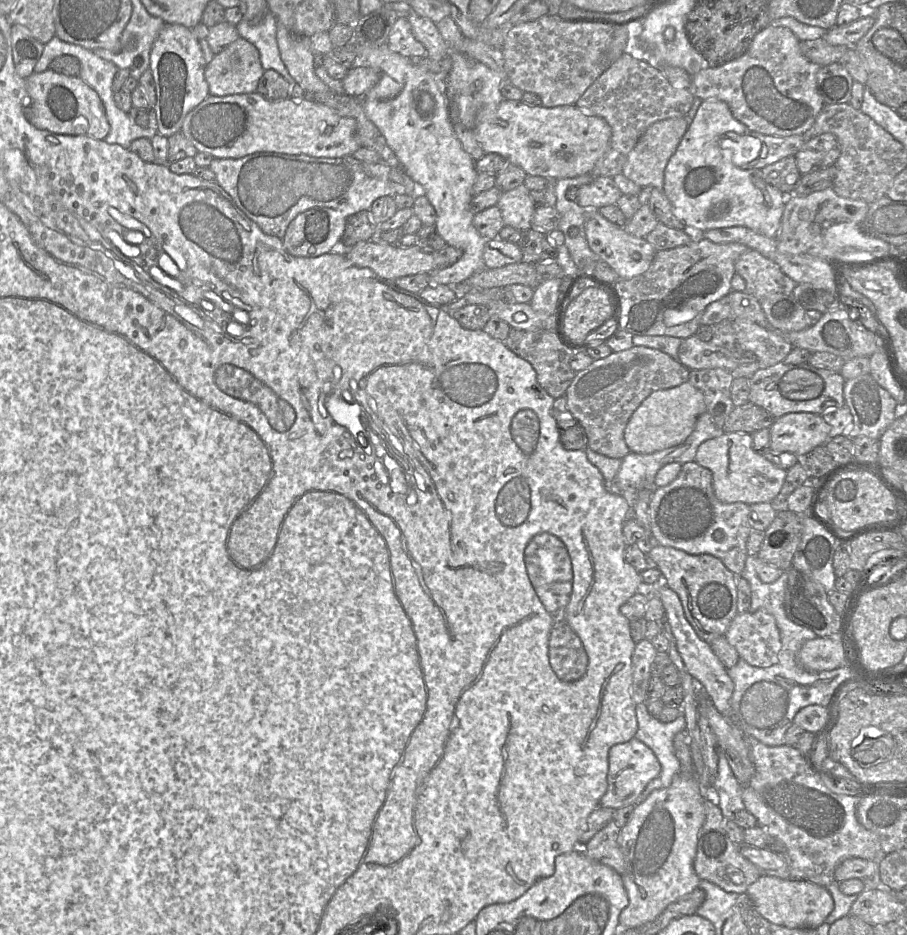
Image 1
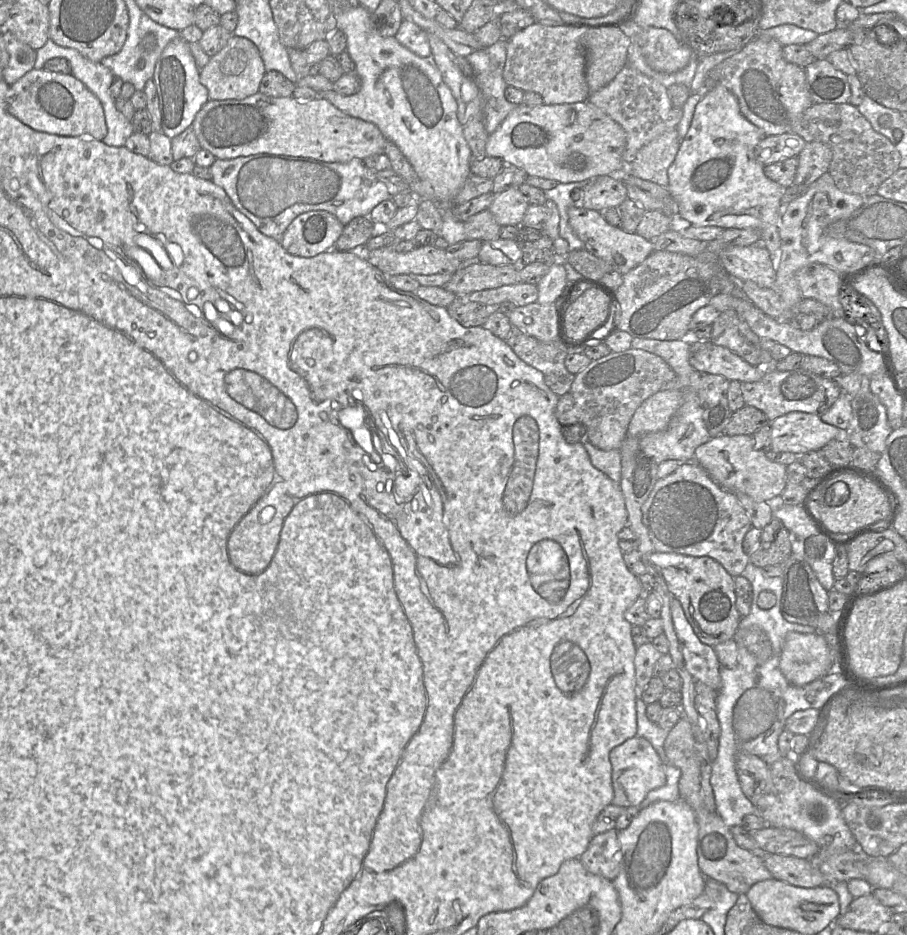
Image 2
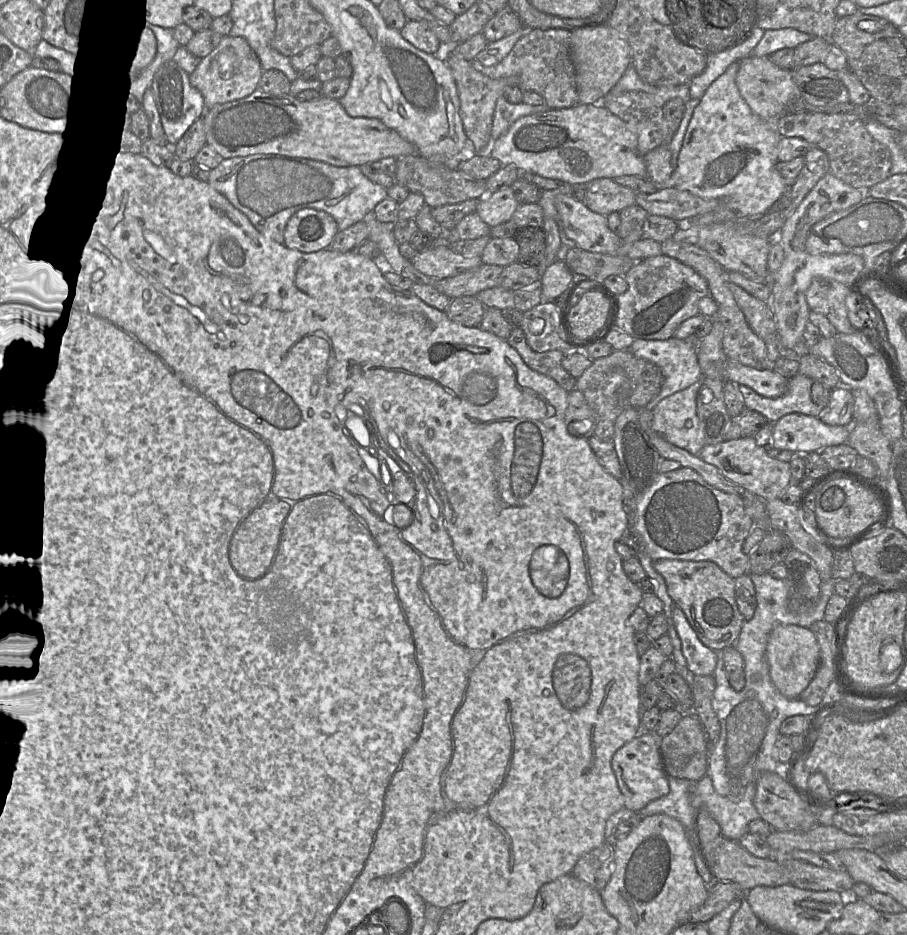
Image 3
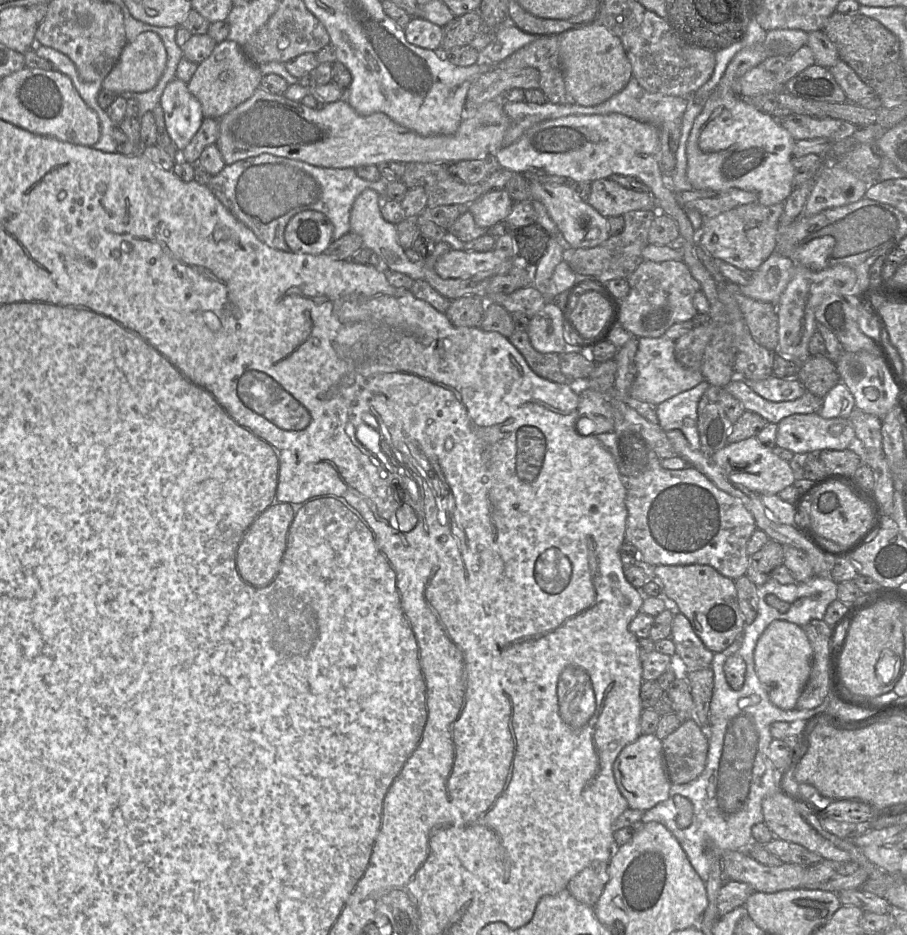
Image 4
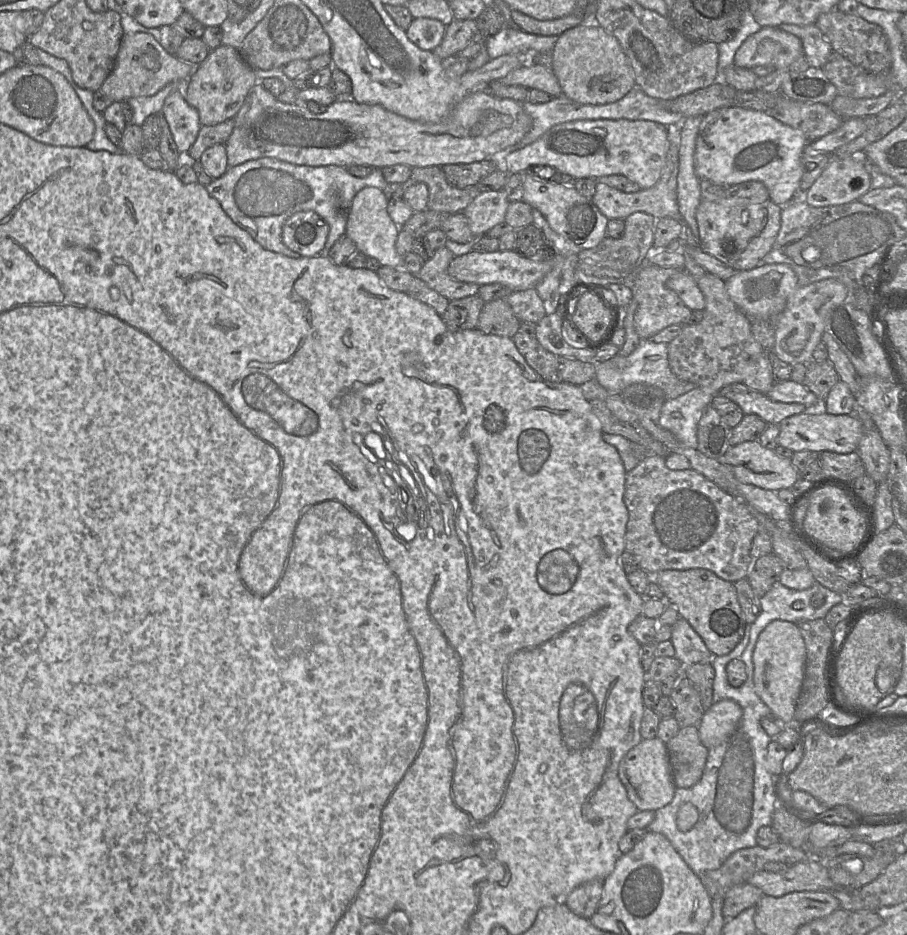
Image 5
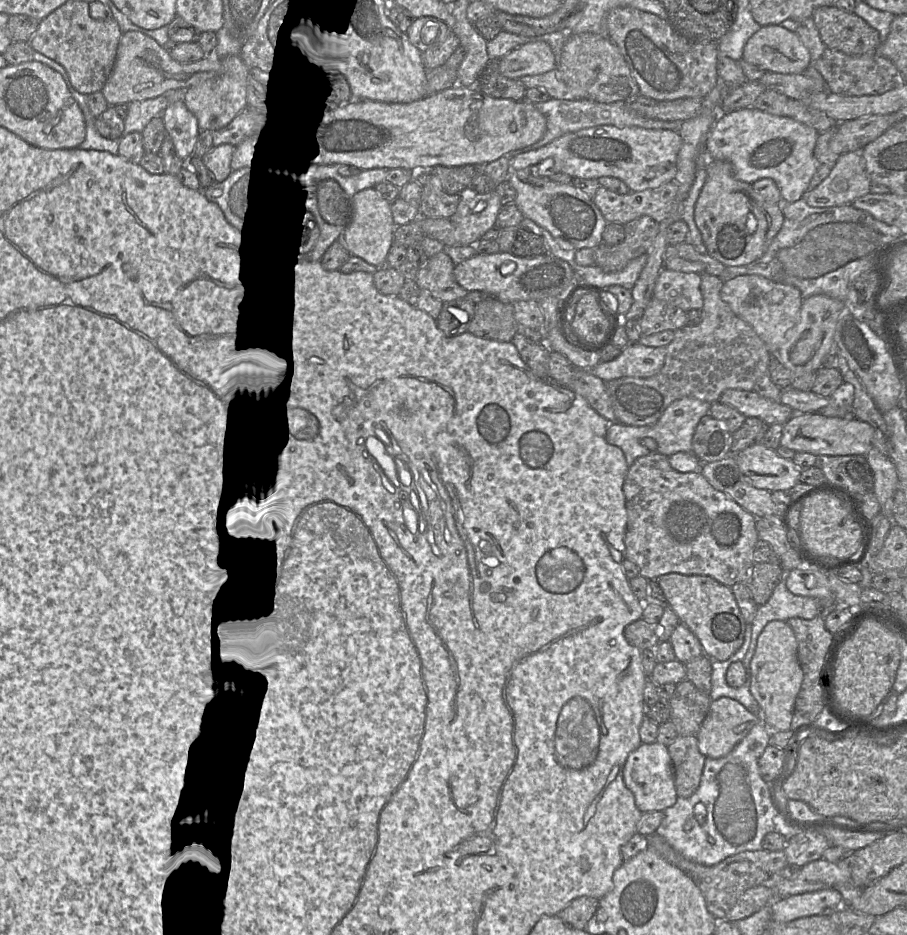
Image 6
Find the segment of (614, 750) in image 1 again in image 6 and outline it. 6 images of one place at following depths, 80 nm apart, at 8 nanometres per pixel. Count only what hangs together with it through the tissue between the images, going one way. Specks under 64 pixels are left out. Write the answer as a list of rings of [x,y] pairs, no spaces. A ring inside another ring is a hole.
[[[658,741],[651,744],[642,743],[628,755],[623,767],[623,779],[642,813],[664,811],[673,806],[678,798],[670,754],[667,746]]]

